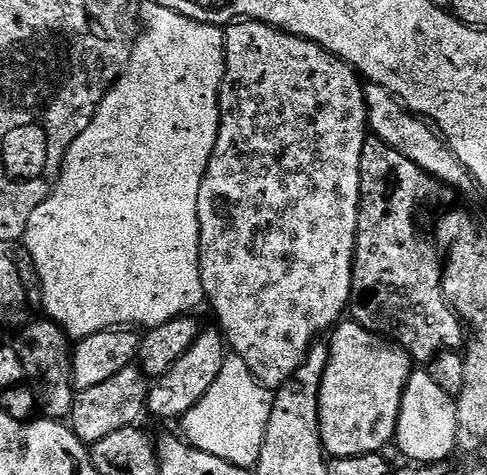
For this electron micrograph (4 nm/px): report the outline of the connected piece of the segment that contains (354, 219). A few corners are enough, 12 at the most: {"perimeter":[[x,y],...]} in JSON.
{"perimeter":[[228,24],[199,185],[228,350],[282,387],[351,307],[367,87]]}

